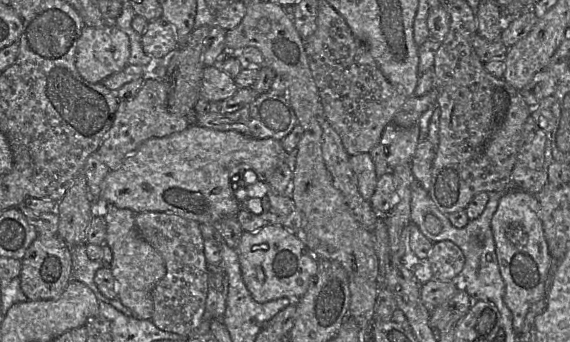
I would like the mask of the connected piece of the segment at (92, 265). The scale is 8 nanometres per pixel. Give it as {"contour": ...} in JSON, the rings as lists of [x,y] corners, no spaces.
{"contour":[[[86,244],[77,245],[71,249],[72,254],[72,279],[76,279],[89,287],[99,301],[112,305],[124,315],[135,317],[128,308],[126,308],[118,298],[109,299],[105,297],[97,288],[94,277],[96,271],[103,268],[101,261],[92,261],[87,257]]]}

